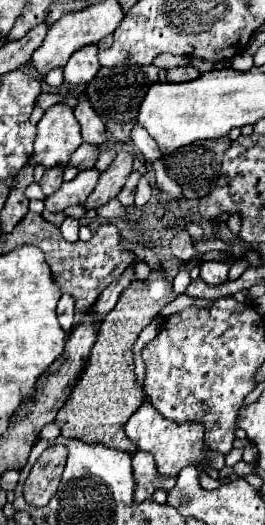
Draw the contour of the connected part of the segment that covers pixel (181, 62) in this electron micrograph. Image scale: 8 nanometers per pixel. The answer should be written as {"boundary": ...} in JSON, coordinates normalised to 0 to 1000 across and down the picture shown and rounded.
{"boundary":[[[604,103],[596,114],[574,118],[581,126],[611,130],[611,133],[649,133],[657,126],[709,126],[717,122],[717,107],[649,107],[649,103]]]}

